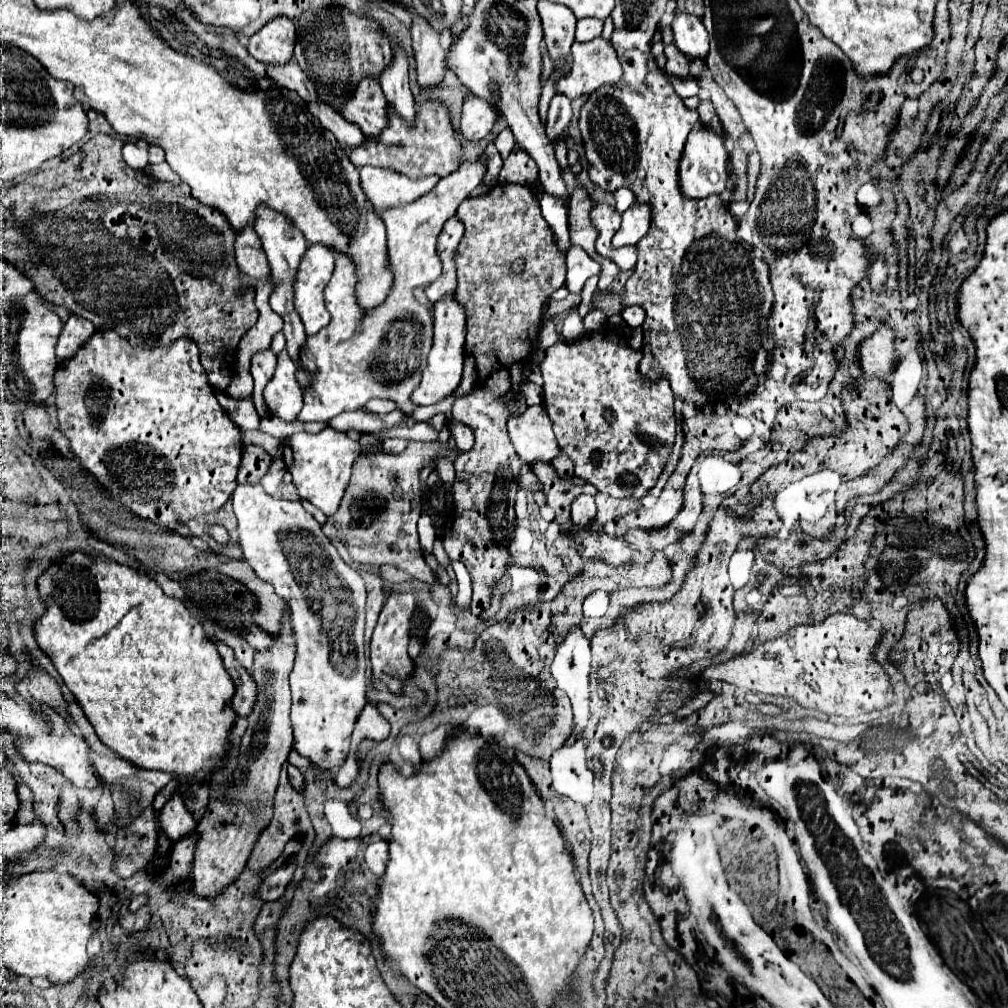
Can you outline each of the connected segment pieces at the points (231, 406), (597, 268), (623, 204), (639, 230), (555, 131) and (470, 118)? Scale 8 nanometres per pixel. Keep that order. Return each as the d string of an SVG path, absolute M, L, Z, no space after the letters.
M217 392L217 400L221 408L227 412L227 416L243 430L257 430L259 428L259 416L255 412L255 406L251 400L233 400L227 398L223 392Z
M571 246L567 252L567 288L569 292L581 292L583 284L593 274L601 274L601 264L595 258L591 258L581 246Z
M621 188L621 190L615 190L613 192L613 198L615 198L615 210L619 214L623 214L631 204L633 204L633 192L629 188Z
M647 204L641 206L631 206L625 214L623 214L623 222L621 228L617 230L617 234L611 240L611 248L623 248L623 246L635 246L649 230L651 224L651 210Z
M557 94L551 100L551 106L549 106L547 130L545 130L551 146L555 146L557 140L563 136L563 132L567 130L569 120L571 120L571 100L563 98L563 94Z
M477 96L467 98L463 104L463 112L461 112L459 136L469 142L483 140L491 132L497 116L499 116L499 112L493 102L481 100Z

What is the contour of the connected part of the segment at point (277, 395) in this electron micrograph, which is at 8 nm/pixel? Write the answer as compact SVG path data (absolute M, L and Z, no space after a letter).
M283 350L277 356L275 376L263 390L263 400L269 412L287 422L295 421L304 404L303 388L297 382L295 372L295 364L291 362L291 358L287 358L287 352Z

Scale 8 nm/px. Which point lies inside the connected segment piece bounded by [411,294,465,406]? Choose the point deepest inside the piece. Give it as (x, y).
(442, 376)

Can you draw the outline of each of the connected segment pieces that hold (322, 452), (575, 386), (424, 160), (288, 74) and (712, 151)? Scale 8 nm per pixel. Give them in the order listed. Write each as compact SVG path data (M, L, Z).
M321 430L321 434L297 432L285 442L285 464L293 474L293 482L303 492L303 498L317 506L325 516L339 510L339 502L351 480L355 458L361 454L361 444L337 430Z
M603 328L599 332L587 332L583 334L581 338L577 340L571 340L571 342L565 342L565 340L557 340L549 350L547 350L547 356L541 364L541 372L543 372L543 406L549 414L549 418L553 420L553 430L555 430L555 436L557 436L557 444L559 448L573 460L575 464L575 476L593 484L597 490L601 490L603 494L609 494L613 498L631 498L631 500L641 500L643 496L647 496L647 492L657 484L661 472L665 470L667 466L667 458L675 446L675 412L673 412L673 392L667 384L667 380L657 380L657 382L649 382L649 380L643 380L639 376L639 360L641 360L641 350L631 350L627 340L621 338L615 330L611 328Z
M421 104L417 106L417 122L415 128L409 130L407 124L389 110L389 126L383 130L379 140L367 140L363 146L349 150L349 158L355 166L377 166L377 168L391 168L395 172L401 172L409 178L419 176L447 176L459 168L461 158L461 142L455 138L455 132L449 124L449 114L443 104Z
M293 60L285 66L267 66L267 74L271 76L271 80L291 92L297 92L299 98L303 98L303 102L311 104L317 102L317 92L315 86L311 84L311 80L301 72L299 64Z
M697 126L685 142L685 150L679 164L681 192L687 198L707 198L711 194L725 192L729 182L729 162L731 162L729 158L731 156L725 148L725 138L721 134L713 134L705 126Z

